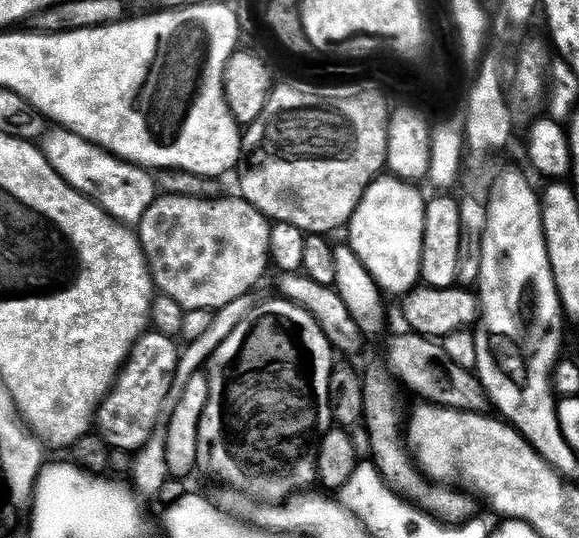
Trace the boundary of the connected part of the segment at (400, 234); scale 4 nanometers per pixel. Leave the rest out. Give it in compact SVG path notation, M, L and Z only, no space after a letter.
M382 176L369 185L363 200L349 217L347 244L359 256L367 272L376 280L386 295L405 294L421 282L421 257L423 256L423 224L425 223L426 195L421 195L416 185L401 178Z

